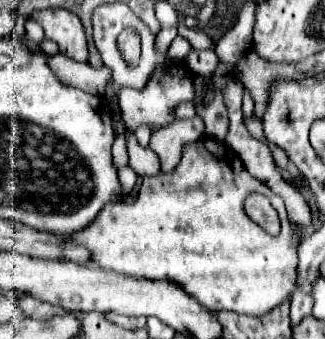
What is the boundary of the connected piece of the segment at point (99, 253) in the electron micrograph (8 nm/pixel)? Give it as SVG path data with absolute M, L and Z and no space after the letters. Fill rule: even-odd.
M198 139L184 147L184 155L178 167L172 173L158 173L156 177L144 177L138 197L134 203L108 203L96 215L96 219L84 227L84 231L76 231L76 235L68 235L64 239L76 239L76 243L84 243L88 251L92 251L92 263L96 267L136 275L146 279L164 279L172 281L178 287L184 287L188 295L196 295L202 307L210 311L234 311L242 315L264 315L296 289L296 237L292 233L292 225L286 217L284 201L272 193L264 183L244 171L244 165L236 157L236 153L228 145L220 145L218 141ZM250 193L268 193L272 207L280 215L282 231L278 237L264 233L242 209L246 195Z

